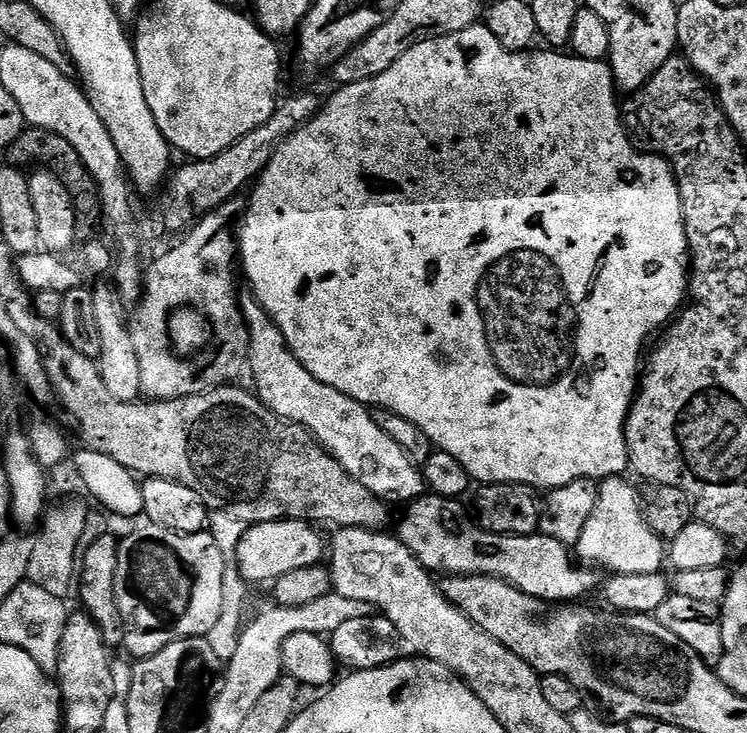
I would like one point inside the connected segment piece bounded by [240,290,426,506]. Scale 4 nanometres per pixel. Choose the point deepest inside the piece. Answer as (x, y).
(347, 429)

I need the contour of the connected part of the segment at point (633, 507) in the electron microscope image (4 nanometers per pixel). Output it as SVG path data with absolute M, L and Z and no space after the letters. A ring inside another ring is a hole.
M611 476L609 480L599 481L598 502L594 506L594 514L590 514L586 521L582 538L578 538L574 545L575 555L579 559L581 556L585 565L605 568L605 573L617 576L660 572L666 564L665 541L649 526L641 497L638 492L636 496L626 481L624 476Z

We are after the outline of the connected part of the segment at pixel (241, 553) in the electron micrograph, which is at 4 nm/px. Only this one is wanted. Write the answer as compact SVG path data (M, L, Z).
M279 520L278 522L260 523L247 527L236 548L234 562L245 583L275 582L282 574L292 570L308 569L320 564L326 554L326 542L309 521Z

